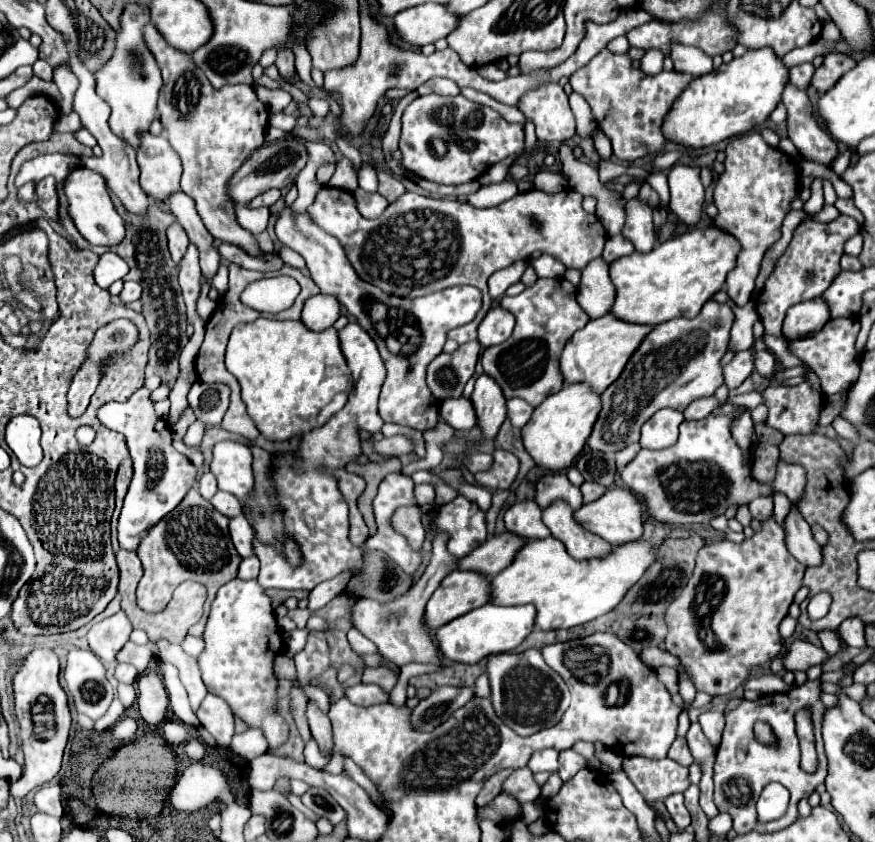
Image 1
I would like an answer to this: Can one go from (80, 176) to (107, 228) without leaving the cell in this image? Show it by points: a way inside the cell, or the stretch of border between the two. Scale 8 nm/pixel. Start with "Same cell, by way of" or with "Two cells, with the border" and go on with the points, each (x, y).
Same cell, by way of (89, 204)

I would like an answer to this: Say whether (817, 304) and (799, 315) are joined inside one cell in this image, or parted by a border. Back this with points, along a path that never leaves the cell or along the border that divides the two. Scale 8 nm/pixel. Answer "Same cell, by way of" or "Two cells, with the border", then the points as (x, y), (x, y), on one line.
Same cell, by way of (809, 313)

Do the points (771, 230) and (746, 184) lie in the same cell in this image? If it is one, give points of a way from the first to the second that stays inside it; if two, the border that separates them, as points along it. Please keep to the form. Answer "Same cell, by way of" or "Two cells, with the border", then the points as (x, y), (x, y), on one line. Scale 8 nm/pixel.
Same cell, by way of (757, 223), (740, 199)

